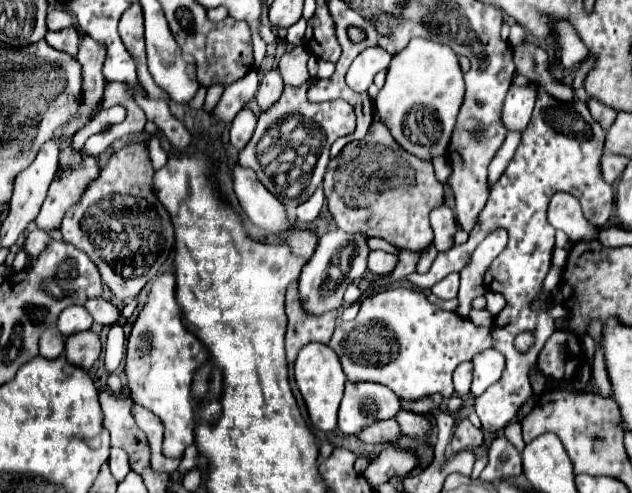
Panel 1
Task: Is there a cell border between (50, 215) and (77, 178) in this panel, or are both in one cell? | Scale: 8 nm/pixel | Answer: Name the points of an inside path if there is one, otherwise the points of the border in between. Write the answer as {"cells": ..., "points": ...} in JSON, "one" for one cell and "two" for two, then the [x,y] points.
{"cells":"one","points":[[62,196]]}

